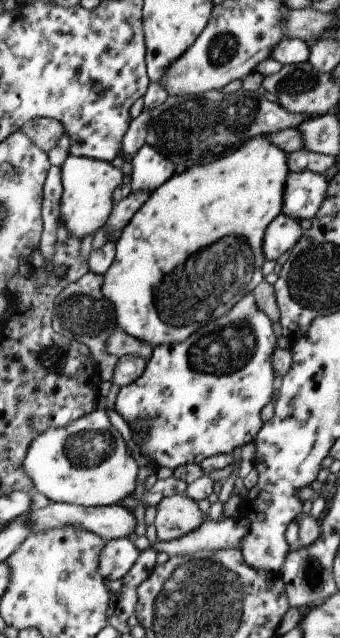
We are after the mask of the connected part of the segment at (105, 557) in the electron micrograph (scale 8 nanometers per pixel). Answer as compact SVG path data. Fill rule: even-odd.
M127 538L105 541L97 558L97 574L104 580L119 580L131 569L139 553Z

